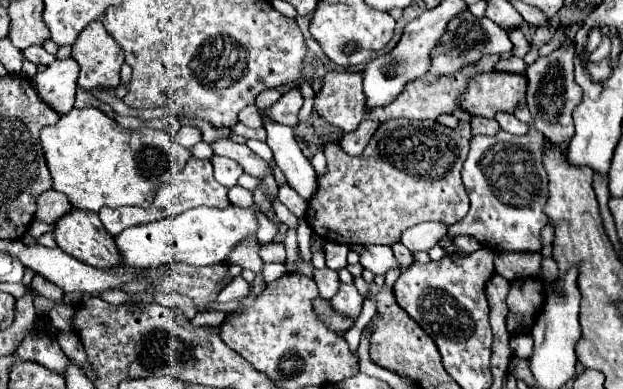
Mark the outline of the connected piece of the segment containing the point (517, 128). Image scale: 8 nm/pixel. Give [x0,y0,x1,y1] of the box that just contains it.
[496,112,528,136]

